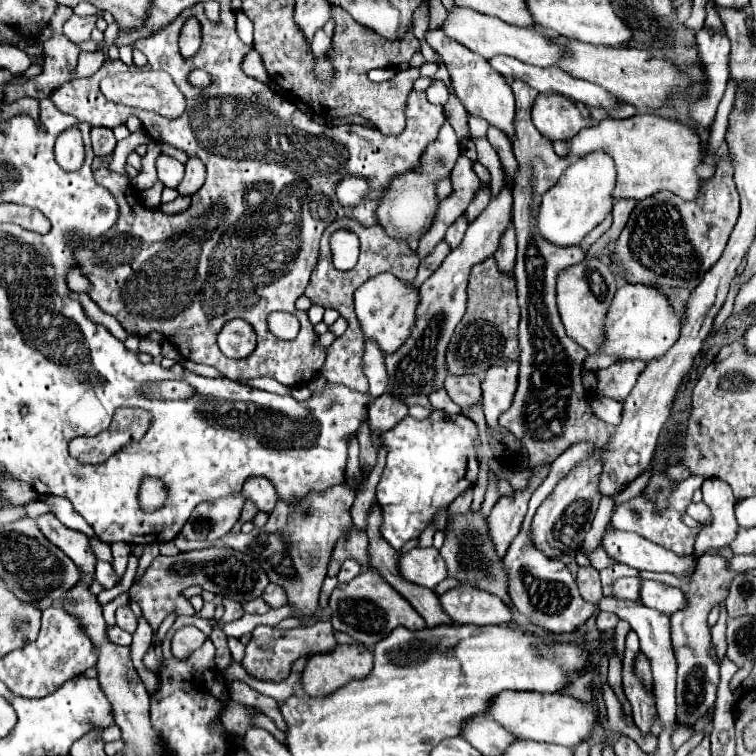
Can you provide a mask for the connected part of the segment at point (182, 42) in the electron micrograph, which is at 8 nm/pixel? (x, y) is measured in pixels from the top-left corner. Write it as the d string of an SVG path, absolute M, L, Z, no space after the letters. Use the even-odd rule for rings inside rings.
M195 17L187 19L187 25L183 25L183 31L179 35L179 49L183 57L191 57L199 51L199 43L201 43L201 27L199 21Z

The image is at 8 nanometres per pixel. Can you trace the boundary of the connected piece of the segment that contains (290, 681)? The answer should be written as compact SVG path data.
M291 673L283 683L271 683L271 681L259 681L259 679L251 677L251 675L245 675L243 681L245 681L247 685L251 685L255 691L259 691L259 693L263 693L263 695L269 695L269 697L273 697L277 703L281 703L281 701L285 701L285 699L293 693L293 685L299 682L300 678L300 673Z

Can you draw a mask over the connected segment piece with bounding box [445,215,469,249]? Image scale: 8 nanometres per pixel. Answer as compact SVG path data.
M461 215L449 229L447 229L447 233L445 233L445 241L451 245L451 249L455 249L459 243L461 243L461 239L463 239L463 235L465 235L465 229L467 229L467 219L465 219L465 215Z

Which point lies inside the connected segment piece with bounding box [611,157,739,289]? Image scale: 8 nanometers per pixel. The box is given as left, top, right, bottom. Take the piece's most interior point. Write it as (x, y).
(670, 241)

